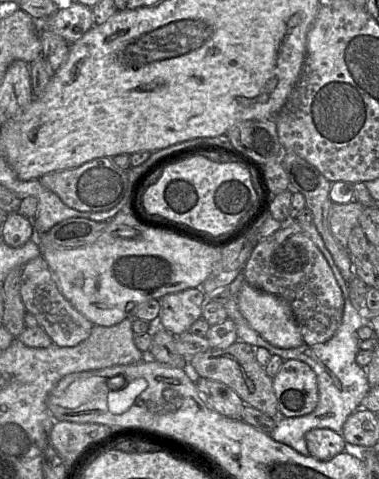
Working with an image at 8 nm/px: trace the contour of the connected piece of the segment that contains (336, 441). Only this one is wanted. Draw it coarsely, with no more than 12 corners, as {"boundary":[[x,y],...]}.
{"boundary":[[320,428],[307,432],[312,457],[328,461],[345,451],[342,433]]}

